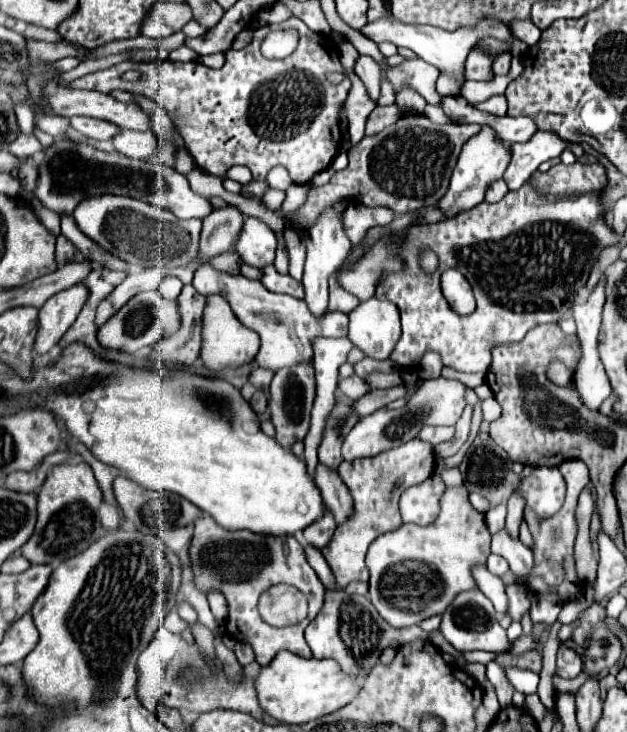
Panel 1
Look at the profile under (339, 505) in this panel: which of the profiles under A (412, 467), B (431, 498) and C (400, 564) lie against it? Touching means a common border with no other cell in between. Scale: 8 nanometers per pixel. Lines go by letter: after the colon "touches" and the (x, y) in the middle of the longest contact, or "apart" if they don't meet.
A: touches (349, 493)
B: apart
C: apart

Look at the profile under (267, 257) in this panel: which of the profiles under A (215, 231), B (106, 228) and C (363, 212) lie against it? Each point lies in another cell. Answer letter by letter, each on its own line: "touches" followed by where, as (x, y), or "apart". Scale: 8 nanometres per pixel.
A: touches (240, 232)
B: touches (238, 254)
C: apart

